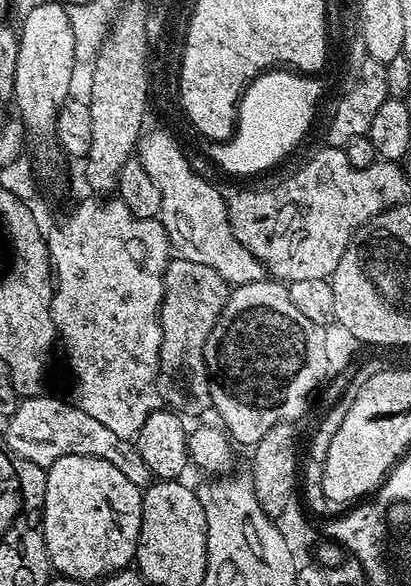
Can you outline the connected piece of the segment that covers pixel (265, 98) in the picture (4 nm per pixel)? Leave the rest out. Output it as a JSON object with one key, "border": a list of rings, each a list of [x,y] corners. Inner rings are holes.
{"border":[[[290,70],[265,71],[247,87],[237,110],[237,125],[231,138],[213,143],[211,158],[226,172],[253,176],[277,167],[313,127],[323,99],[321,84],[306,74]]]}

